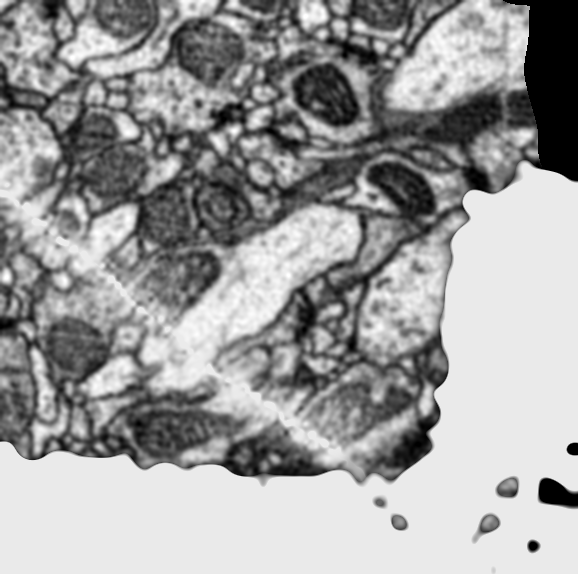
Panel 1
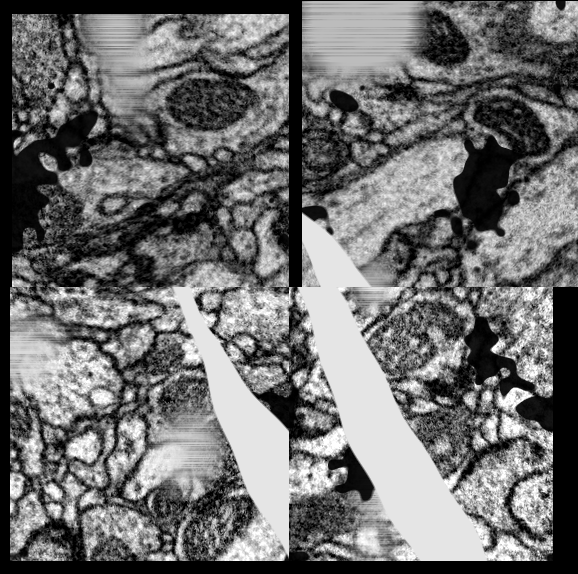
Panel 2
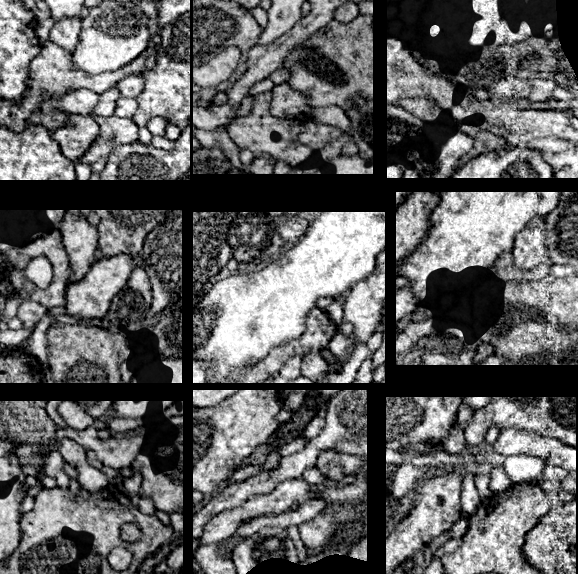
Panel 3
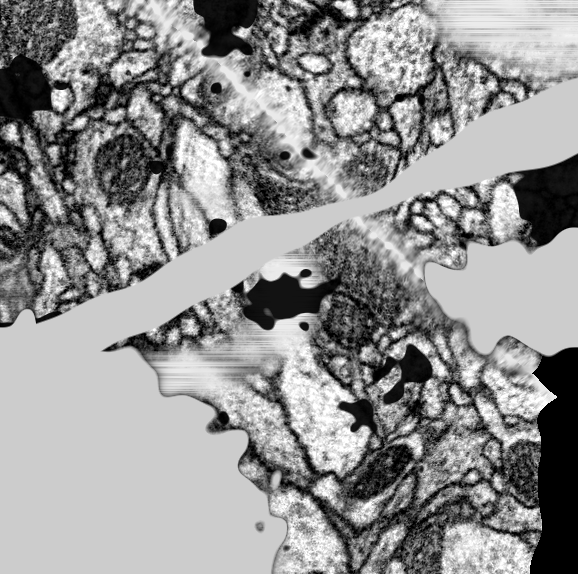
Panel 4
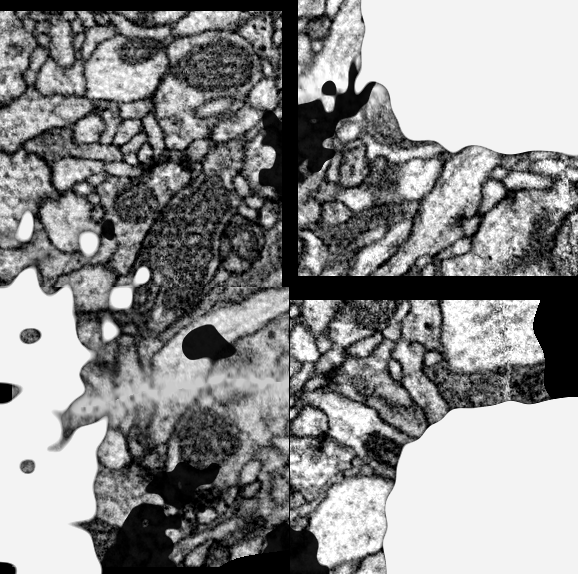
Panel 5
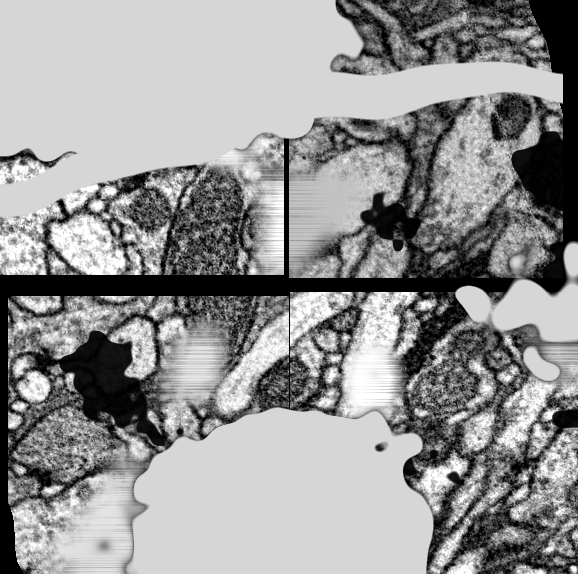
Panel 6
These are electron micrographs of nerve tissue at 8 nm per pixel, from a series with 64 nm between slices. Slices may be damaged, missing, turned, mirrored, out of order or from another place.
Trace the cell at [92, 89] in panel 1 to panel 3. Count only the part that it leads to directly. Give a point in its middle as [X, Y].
[108, 102]

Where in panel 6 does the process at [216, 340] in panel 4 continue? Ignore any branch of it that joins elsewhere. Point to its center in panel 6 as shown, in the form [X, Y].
[329, 338]

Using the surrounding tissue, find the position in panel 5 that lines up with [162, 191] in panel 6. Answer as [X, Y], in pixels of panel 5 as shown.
[154, 185]

